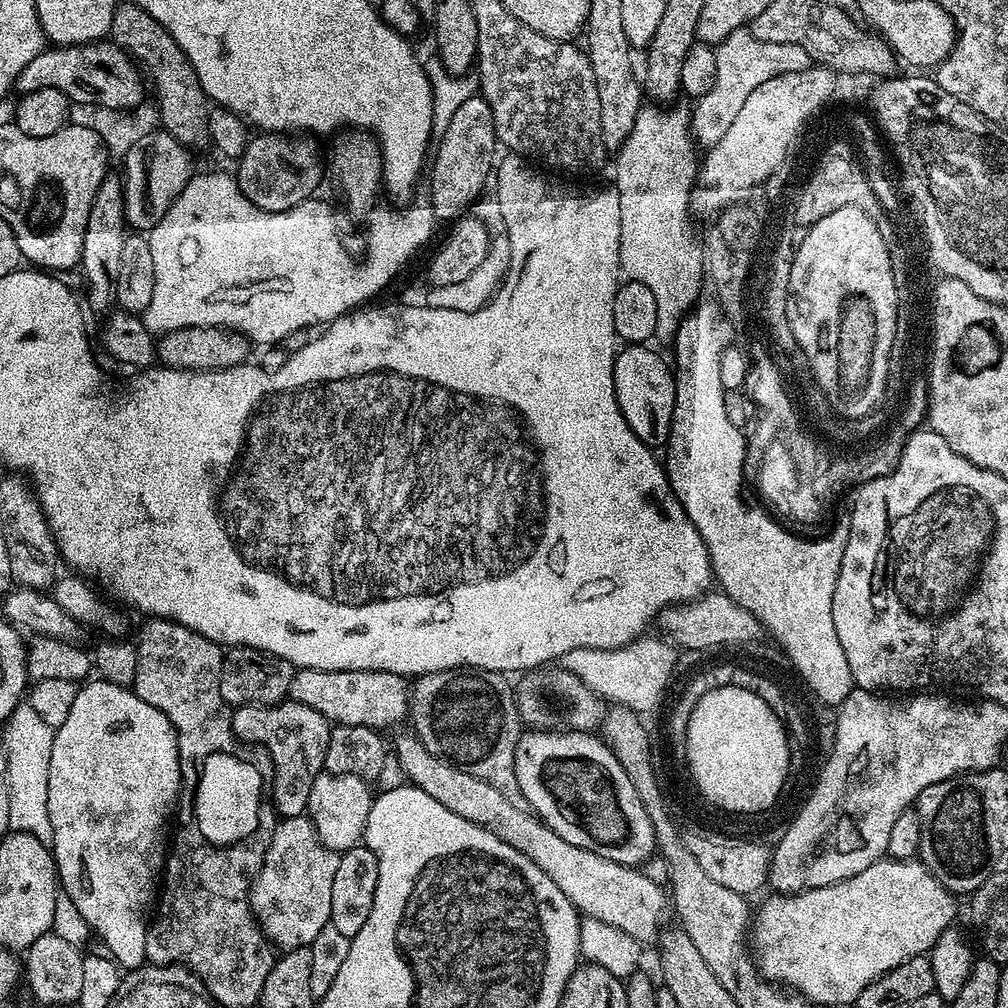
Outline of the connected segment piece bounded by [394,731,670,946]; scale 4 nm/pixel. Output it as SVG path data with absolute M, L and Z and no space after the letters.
M411 731L397 738L394 755L411 787L430 794L430 798L442 802L446 810L454 810L454 814L490 830L526 854L526 858L544 871L554 886L570 898L576 911L587 919L617 927L644 946L660 936L666 924L664 919L668 914L670 916L670 896L644 870L630 864L610 862L610 858L582 850L582 846L570 846L566 838L558 838L558 834L554 834L554 830L550 830L539 816L510 802L510 798L494 790L490 782L482 782L482 778L474 778L474 774L466 774L466 770L458 770L458 766L450 766L450 762L430 754L430 750L426 750L424 743Z

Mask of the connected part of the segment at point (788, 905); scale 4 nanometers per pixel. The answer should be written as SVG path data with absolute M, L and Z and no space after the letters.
M881 858L874 861L862 874L846 878L837 884L811 888L795 894L772 894L772 897L754 912L754 927L750 940L756 943L754 960L765 980L787 986L813 1005L855 1005L858 994L882 974L894 970L903 960L928 954L942 932L953 927L957 897L930 874L919 859L897 860Z

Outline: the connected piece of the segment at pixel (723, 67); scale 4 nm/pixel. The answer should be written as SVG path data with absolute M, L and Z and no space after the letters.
M747 27L734 30L716 49L716 81L706 94L702 94L691 105L691 134L697 145L716 146L720 144L722 134L730 130L730 122L738 118L738 110L750 98L753 90L758 90L762 82L770 78L778 78L778 74L797 72L810 67L810 58L802 46L794 46L790 42L762 42Z

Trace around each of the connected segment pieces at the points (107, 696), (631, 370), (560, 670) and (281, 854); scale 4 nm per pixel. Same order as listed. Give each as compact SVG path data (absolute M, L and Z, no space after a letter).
M92 678L78 687L77 697L71 703L70 712L60 728L55 729L55 733L54 750L50 750L50 798L46 798L46 806L50 806L52 827L50 847L52 858L56 861L59 887L63 895L70 897L74 906L78 906L82 918L86 918L86 922L92 928L95 939L110 948L112 960L121 969L143 968L146 964L146 934L154 905L158 900L158 889L162 884L162 873L166 863L166 841L170 836L170 821L180 799L180 755L176 731L170 718L166 718L162 710L150 706L150 702L142 702L142 698L138 698L131 687L101 678Z
M644 344L621 347L614 362L614 394L622 410L622 418L638 434L638 438L649 448L656 450L667 445L672 429L672 415L676 405L676 378L673 369L655 352Z
M541 666L533 668L515 681L516 709L520 715L521 725L532 730L548 730L553 727L552 712L561 729L570 732L595 733L601 727L606 715L606 704L573 672L563 666Z
M307 815L285 816L277 823L270 846L264 855L264 865L254 878L252 892L256 922L277 949L307 948L330 923L330 890L334 886L334 873L338 870L339 861L340 853L330 850L322 843L316 827Z

